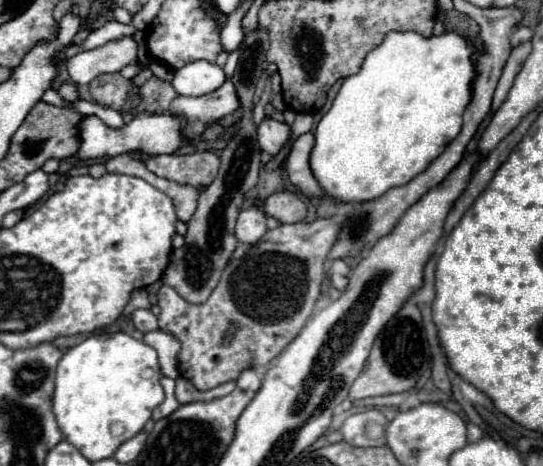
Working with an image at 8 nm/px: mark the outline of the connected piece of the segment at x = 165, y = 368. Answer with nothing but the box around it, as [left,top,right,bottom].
[144,329,180,379]

